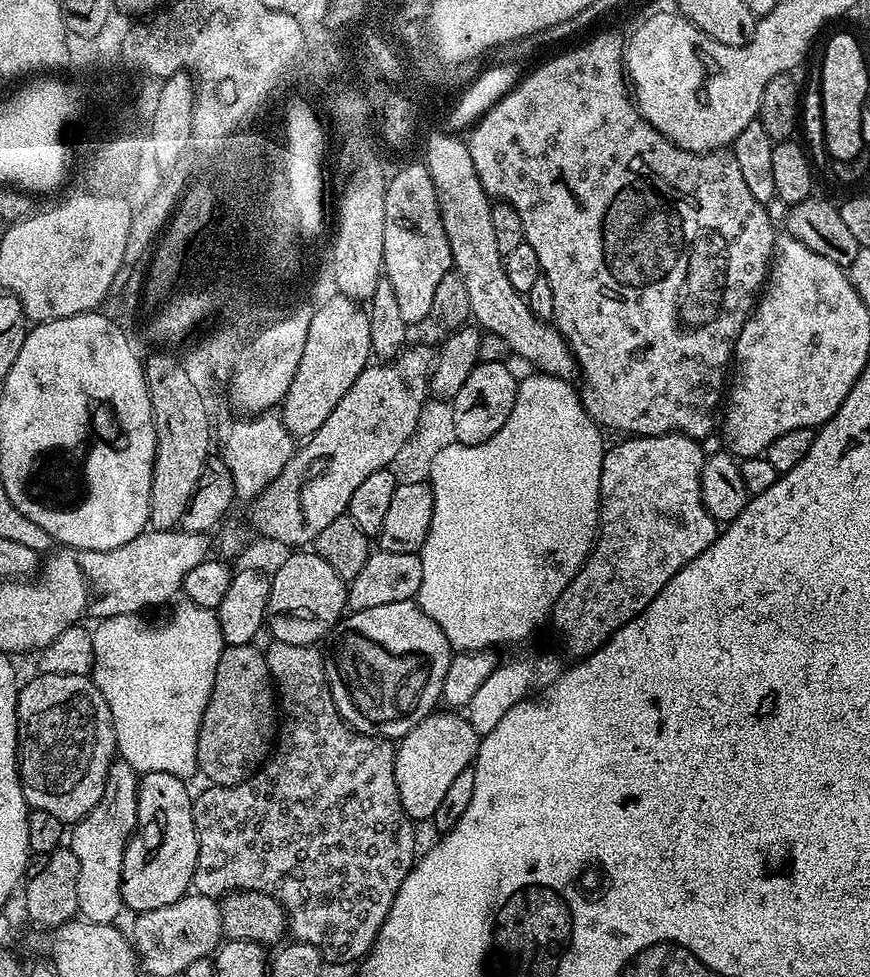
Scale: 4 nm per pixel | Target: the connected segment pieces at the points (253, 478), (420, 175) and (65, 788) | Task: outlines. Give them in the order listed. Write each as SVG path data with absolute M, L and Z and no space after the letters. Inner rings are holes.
M275 411L248 414L242 420L228 420L218 428L218 455L230 466L237 497L255 498L267 488L298 451L298 444L288 433L283 419Z
M423 163L408 164L388 181L383 271L394 290L398 310L408 325L416 326L431 317L434 289L450 271L453 271L450 242L442 226L434 182Z
M40 672L28 685L19 689L16 698L16 763L20 769L20 785L24 791L24 800L29 809L47 810L54 814L54 818L65 822L75 822L90 814L94 806L98 806L98 798L102 798L102 790L106 786L108 768L117 755L116 735L110 718L110 706L106 706L106 698L102 698L102 690L88 676L75 676L74 674L50 674Z

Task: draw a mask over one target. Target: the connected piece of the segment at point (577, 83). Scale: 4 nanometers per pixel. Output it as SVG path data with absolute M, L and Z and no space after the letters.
M600 32L593 40L588 40L585 44L580 44L577 48L572 48L569 52L564 52L561 56L556 56L553 60L548 60L545 64L538 65L532 73L529 71L516 87L510 89L494 107L489 109L479 121L471 126L466 136L466 143L470 150L470 158L474 158L474 170L478 170L478 178L482 182L488 197L493 201L508 204L518 214L518 218L522 218L524 243L531 246L534 254L538 254L538 266L546 278L546 282L550 282L550 291L554 293L554 314L552 315L554 327L563 336L568 347L572 349L572 356L577 362L579 375L581 377L584 375L584 384L588 389L583 389L582 399L584 401L584 409L588 411L592 421L595 424L599 424L601 429L609 430L608 428L613 428L616 432L624 432L620 434L657 436L667 432L681 432L684 436L704 442L707 441L707 436L715 428L717 431L718 413L721 411L722 397L726 392L724 375L727 372L729 375L730 365L733 363L736 351L738 334L742 334L742 326L753 315L754 305L758 300L757 293L763 289L766 283L766 277L770 271L770 261L774 255L778 239L778 232L772 229L772 220L768 217L769 209L765 205L760 204L758 198L754 198L754 194L750 194L750 189L747 188L746 182L742 179L742 174L738 167L738 158L734 158L731 151L691 152L685 148L679 148L673 140L667 140L662 133L641 118L640 111L636 108L633 97L630 95L630 88L626 83L626 73L622 67L625 43L626 40L623 35L620 37L616 32Z

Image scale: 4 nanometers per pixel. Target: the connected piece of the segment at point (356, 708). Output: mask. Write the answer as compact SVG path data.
M415 599L406 602L389 602L387 606L373 606L370 610L345 615L327 637L327 644L328 652L326 648L324 668L328 672L328 685L332 691L334 706L338 706L338 714L350 725L353 732L361 732L367 736L383 736L386 740L396 742L400 737L410 734L410 730L414 730L414 726L418 726L418 722L422 722L422 718L426 718L441 703L442 678L446 678L446 670L450 670L454 650L446 634L442 634L440 627L421 610Z

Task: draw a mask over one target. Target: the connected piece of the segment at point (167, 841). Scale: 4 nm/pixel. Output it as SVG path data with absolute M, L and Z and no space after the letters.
M145 772L140 776L139 804L138 804L138 822L136 823L136 833L128 839L126 846L126 854L122 862L122 886L120 893L124 899L124 908L130 910L133 908L133 913L158 910L159 907L168 906L172 902L178 902L184 895L190 892L192 888L192 875L196 869L198 862L198 838L196 837L196 827L194 826L194 814L192 813L192 802L194 799L193 793L188 793L189 785L185 781L180 780L174 774L166 774L165 772Z

